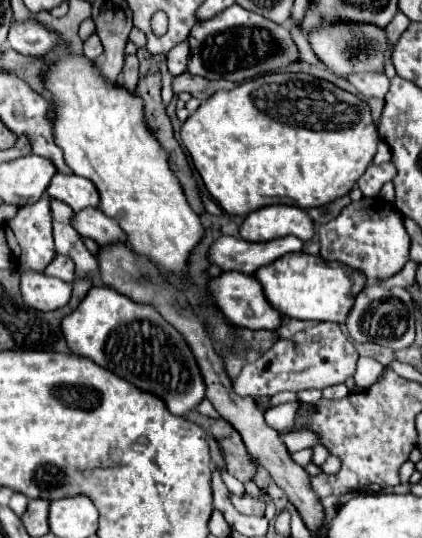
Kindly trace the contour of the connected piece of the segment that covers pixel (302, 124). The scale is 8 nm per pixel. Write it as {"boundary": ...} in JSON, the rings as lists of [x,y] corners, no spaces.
{"boundary":[[[276,72],[276,74],[256,78],[256,80],[248,80],[232,90],[218,90],[214,96],[210,96],[206,102],[202,102],[198,106],[198,110],[182,124],[180,138],[182,138],[182,144],[186,146],[186,150],[190,152],[194,168],[198,170],[206,190],[210,192],[210,197],[214,198],[224,212],[228,212],[232,216],[246,216],[246,214],[250,214],[258,208],[270,206],[270,204],[288,204],[288,206],[298,206],[302,210],[308,210],[312,206],[324,206],[340,196],[346,196],[352,190],[352,186],[356,184],[356,180],[364,174],[364,170],[372,164],[372,158],[376,154],[376,146],[380,140],[378,132],[374,132],[374,124],[370,120],[370,106],[364,100],[360,100],[358,96],[354,96],[346,90],[340,90],[338,86],[334,86],[326,80],[314,78],[310,74],[290,74],[290,72]]]}

